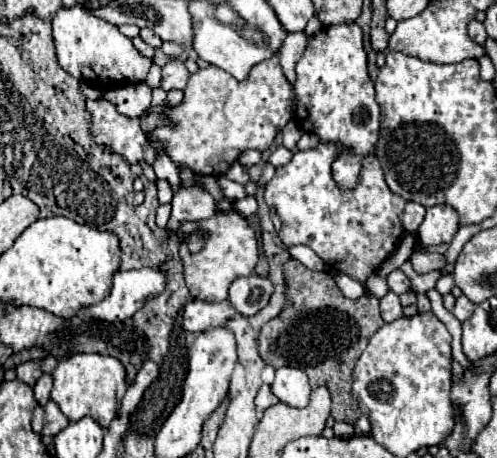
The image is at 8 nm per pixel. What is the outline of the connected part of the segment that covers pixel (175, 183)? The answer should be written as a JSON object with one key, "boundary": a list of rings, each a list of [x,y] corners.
{"boundary":[[[156,153],[156,159],[154,159],[154,165],[152,165],[152,167],[154,167],[158,179],[166,179],[166,181],[170,181],[170,185],[172,185],[174,191],[180,187],[178,167],[174,165],[174,161],[172,161],[166,153]]]}

